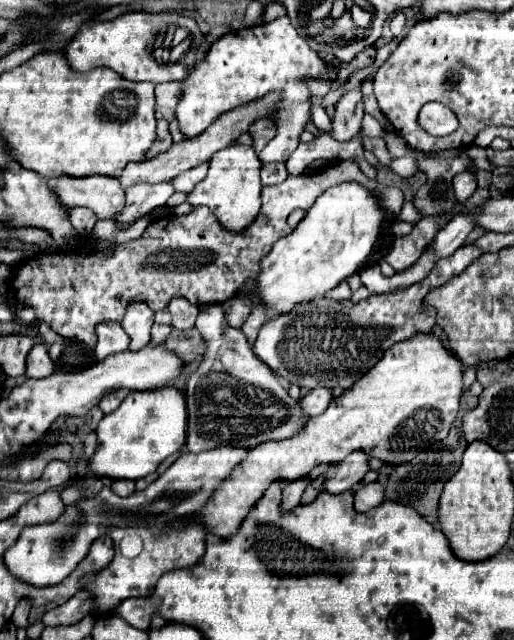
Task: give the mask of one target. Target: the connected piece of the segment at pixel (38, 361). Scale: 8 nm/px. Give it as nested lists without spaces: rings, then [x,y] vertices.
[[[35,344],[27,354],[27,378],[45,378],[55,372],[55,362],[49,358],[47,344]]]

